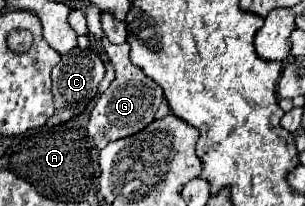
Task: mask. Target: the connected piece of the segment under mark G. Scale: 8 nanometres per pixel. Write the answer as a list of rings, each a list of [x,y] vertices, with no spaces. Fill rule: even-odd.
[[[106,36],[102,42],[104,42],[104,50],[106,50],[108,58],[112,60],[112,64],[116,68],[116,78],[110,84],[110,88],[98,98],[94,110],[90,112],[88,134],[94,138],[98,150],[102,150],[108,142],[132,136],[132,134],[140,132],[142,128],[146,128],[154,120],[156,110],[164,98],[162,88],[156,82],[152,82],[138,66],[132,64],[132,60],[128,56],[128,52],[130,52],[128,44],[112,44],[106,40]]]

